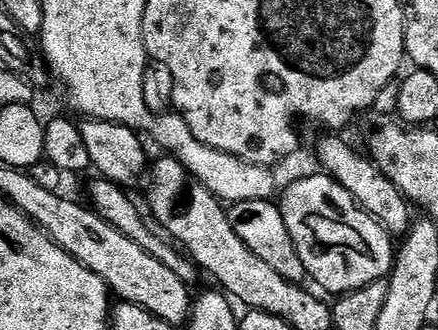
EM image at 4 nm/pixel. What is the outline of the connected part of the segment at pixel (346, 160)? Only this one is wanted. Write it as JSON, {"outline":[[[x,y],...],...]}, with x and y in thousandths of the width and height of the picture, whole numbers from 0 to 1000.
{"outline":[[[747,406],[737,427],[728,436],[728,497],[740,524],[767,545],[772,558],[788,570],[804,591],[806,603],[817,612],[822,630],[863,667],[874,682],[884,712],[895,721],[918,721],[938,700],[943,676],[941,621],[916,588],[916,576],[906,576],[906,564],[897,564],[897,552],[888,552],[888,539],[877,521],[856,500],[856,488],[845,470],[817,461],[801,436],[790,436],[781,424],[781,409]]]}

